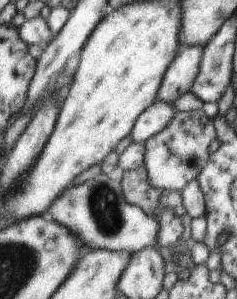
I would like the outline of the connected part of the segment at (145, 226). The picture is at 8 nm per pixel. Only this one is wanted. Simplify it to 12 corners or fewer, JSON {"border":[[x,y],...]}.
{"border":[[99,173],[48,216],[84,252],[158,249],[159,224]]}

